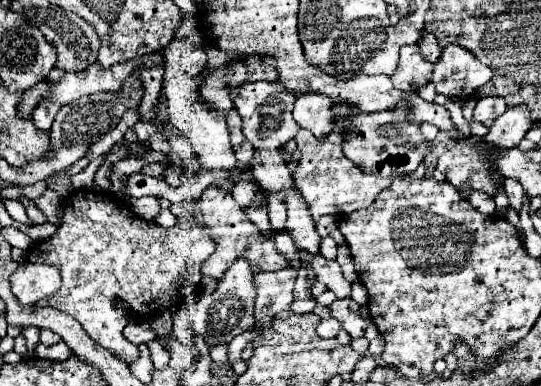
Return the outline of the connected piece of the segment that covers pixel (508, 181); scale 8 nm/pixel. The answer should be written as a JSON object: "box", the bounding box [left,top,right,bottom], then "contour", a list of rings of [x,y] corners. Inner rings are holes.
{"box":[505,178,525,210],"contour":[[[505,178],[505,192],[507,192],[507,198],[509,198],[509,204],[519,210],[521,208],[521,198],[525,194],[523,186],[519,182],[513,182],[513,178]]]}

